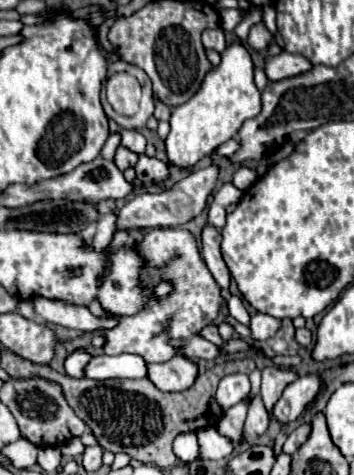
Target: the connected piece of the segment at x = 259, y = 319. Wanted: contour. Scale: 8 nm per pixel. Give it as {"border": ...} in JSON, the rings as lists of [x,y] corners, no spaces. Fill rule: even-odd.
{"border":[[[254,313],[250,317],[250,329],[252,329],[252,337],[256,341],[264,341],[280,329],[280,321],[276,317],[270,317],[264,313]]]}

